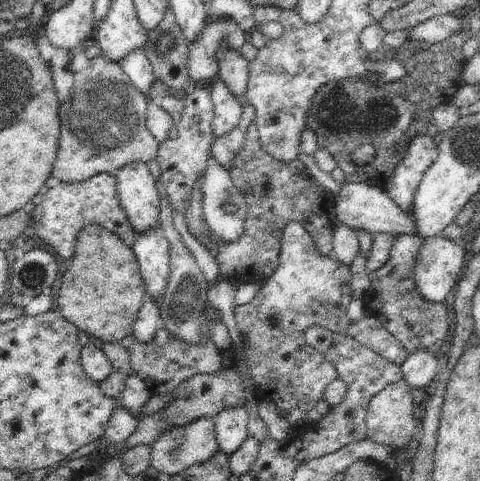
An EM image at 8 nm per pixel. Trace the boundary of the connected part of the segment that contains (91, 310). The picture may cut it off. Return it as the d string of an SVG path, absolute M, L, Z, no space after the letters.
M90 224L77 235L69 264L54 309L99 344L118 344L130 336L147 288L133 249L104 226Z

